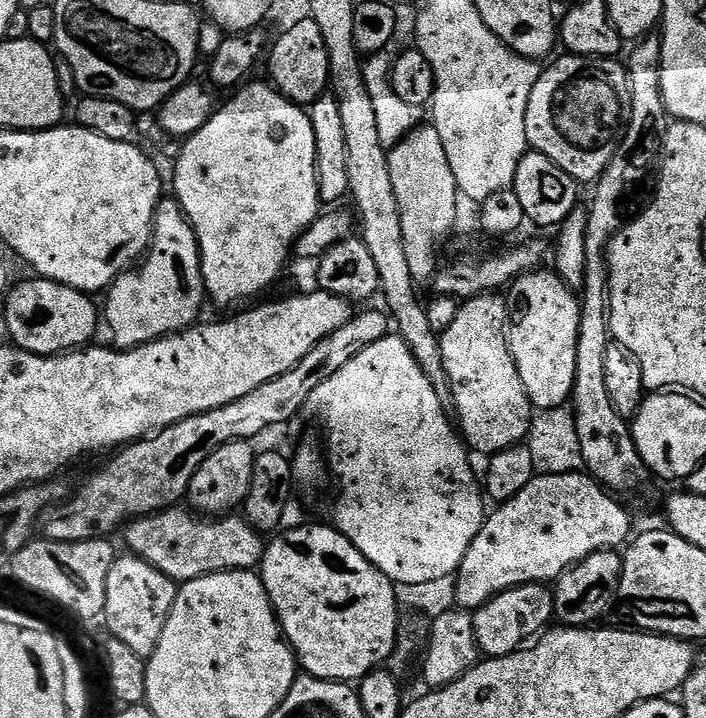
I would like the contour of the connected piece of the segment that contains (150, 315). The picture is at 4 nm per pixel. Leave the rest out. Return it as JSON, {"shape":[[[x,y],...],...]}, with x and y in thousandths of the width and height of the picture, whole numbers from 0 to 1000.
{"shape":[[[248,276],[228,277],[227,286],[221,290],[215,305],[215,337],[197,368],[198,373],[190,375],[188,379],[171,377],[169,387],[152,403],[153,419],[149,421],[147,429],[144,423],[146,450],[147,446],[153,450],[153,462],[160,474],[157,478],[170,487],[198,485],[203,479],[242,468],[245,462],[259,462],[285,444],[283,428],[292,423],[292,408],[283,369],[283,344],[272,312]]]}

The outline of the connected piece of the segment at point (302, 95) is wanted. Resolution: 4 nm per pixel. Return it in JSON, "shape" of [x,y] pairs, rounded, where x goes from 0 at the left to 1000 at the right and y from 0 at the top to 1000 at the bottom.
{"shape":[[[436,26],[422,36],[412,38],[411,42],[395,46],[391,53],[391,63],[387,67],[384,63],[377,78],[380,100],[385,104],[384,116],[392,128],[398,128],[414,143],[441,148],[467,123],[462,60],[453,40],[443,28]]]}

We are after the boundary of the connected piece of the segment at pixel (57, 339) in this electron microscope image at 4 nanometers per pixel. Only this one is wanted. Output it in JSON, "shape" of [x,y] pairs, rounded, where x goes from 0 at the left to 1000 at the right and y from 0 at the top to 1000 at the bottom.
{"shape":[[[44,389],[30,396],[27,391],[3,418],[3,439],[8,443],[16,478],[51,496],[78,496],[129,481],[136,446],[139,451],[139,429],[130,425],[132,414],[75,390]]]}

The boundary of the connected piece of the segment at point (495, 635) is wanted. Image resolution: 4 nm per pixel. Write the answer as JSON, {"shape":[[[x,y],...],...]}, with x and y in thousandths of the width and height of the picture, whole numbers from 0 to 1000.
{"shape":[[[741,813],[717,822],[684,841],[681,847],[673,848],[669,858],[676,900],[678,907],[691,916],[715,914],[732,907],[744,894],[763,887],[783,868],[783,864],[782,827],[769,813]]]}

